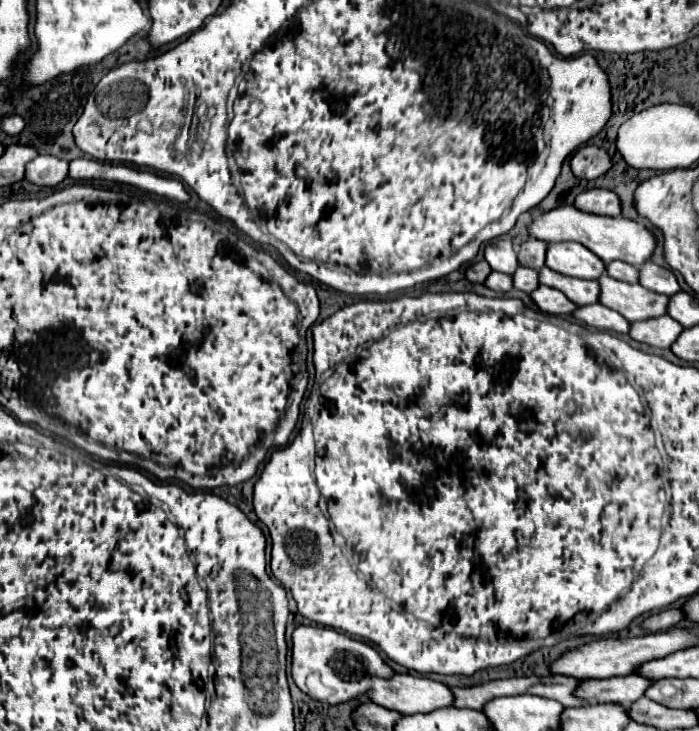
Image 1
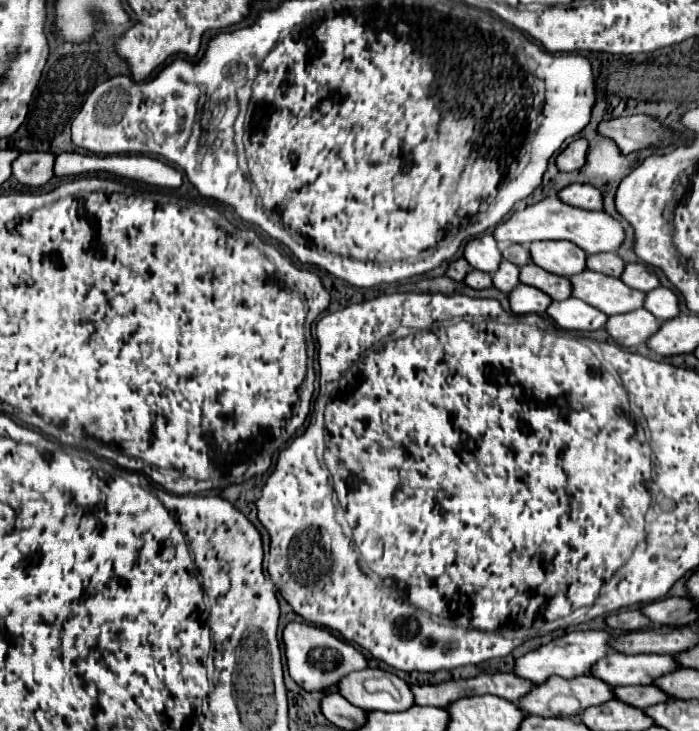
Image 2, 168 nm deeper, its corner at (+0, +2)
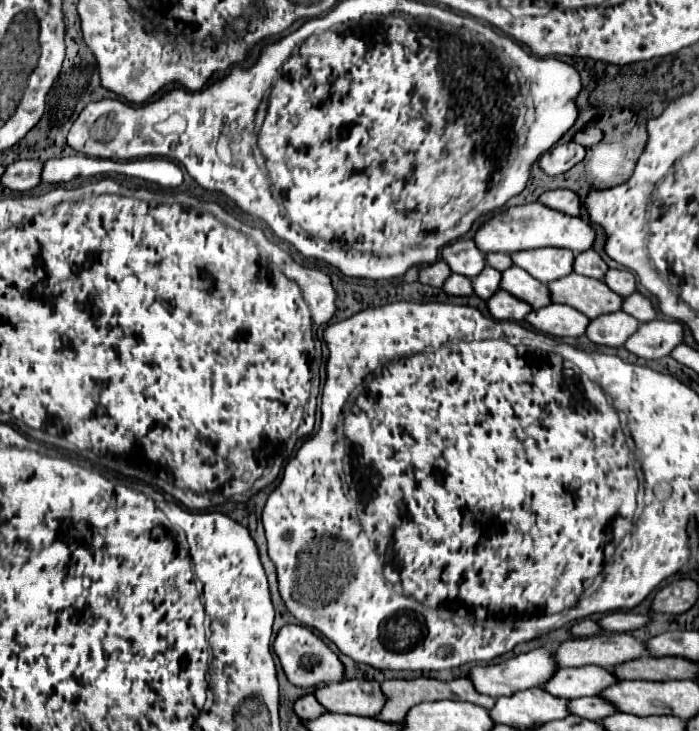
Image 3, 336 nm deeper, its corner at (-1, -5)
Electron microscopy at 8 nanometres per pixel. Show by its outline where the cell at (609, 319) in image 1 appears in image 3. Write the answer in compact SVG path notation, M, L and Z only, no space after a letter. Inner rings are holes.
M549 304L545 308L533 310L527 316L527 322L535 326L539 332L545 332L549 336L583 336L585 328L589 326L589 318L581 314L579 310L573 310L571 306L561 306L561 304Z

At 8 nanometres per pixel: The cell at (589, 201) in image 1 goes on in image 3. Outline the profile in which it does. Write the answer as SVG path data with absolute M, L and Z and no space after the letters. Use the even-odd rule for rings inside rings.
M551 190L541 194L541 204L555 208L563 214L569 216L579 216L581 214L581 198L573 190Z

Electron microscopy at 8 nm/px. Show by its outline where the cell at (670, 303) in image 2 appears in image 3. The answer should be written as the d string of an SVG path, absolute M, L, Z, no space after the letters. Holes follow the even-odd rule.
M635 292L631 294L627 300L625 300L625 312L635 316L639 322L651 322L657 318L657 310L655 310L655 304L651 302L649 296L641 294L641 292Z

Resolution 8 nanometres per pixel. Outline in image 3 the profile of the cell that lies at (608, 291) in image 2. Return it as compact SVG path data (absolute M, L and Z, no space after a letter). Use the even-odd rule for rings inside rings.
M575 272L557 282L551 282L549 290L553 302L573 306L591 320L623 310L625 298L613 292L603 280L587 278Z

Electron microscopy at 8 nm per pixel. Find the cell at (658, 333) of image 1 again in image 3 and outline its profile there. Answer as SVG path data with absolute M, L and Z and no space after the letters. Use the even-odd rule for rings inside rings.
M617 312L617 314L605 314L605 318L591 320L585 334L595 344L619 348L637 332L639 326L641 322L637 318L625 312Z

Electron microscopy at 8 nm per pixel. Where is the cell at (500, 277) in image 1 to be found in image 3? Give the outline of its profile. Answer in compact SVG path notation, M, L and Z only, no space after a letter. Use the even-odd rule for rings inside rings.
M453 274L449 278L449 282L445 282L443 290L447 294L453 294L453 296L471 296L473 294L473 282L471 278L467 276L461 276L461 274Z

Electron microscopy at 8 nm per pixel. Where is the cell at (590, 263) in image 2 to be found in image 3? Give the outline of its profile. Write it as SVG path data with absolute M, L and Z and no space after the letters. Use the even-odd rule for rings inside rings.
M587 250L585 254L577 254L575 264L573 264L573 272L583 274L583 276L595 274L595 276L589 276L589 278L597 278L597 280L603 280L607 270L609 270L609 266L605 264L605 260L595 250Z

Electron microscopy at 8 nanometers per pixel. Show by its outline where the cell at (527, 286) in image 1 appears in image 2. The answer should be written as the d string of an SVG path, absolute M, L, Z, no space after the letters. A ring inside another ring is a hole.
M502 261L500 267L496 269L496 273L492 275L492 285L504 293L512 291L518 285L518 267L508 261Z

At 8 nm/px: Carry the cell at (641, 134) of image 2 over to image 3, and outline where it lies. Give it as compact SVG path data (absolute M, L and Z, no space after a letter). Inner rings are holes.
M587 128L587 130L579 132L573 140L579 142L581 146L585 146L585 148L591 148L591 146L595 146L603 140L603 132L599 128Z

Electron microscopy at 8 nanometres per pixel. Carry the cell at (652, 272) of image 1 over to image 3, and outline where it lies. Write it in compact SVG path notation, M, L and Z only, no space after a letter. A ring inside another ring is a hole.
M609 270L605 276L605 282L611 286L611 290L615 290L621 296L631 296L633 292L637 292L635 286L635 276L629 270Z

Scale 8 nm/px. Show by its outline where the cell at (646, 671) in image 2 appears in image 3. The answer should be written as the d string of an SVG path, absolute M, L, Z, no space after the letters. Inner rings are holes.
M601 666L559 668L557 674L553 674L553 678L549 680L549 684L545 684L545 690L573 700L581 696L597 696L619 682L621 680L613 670Z

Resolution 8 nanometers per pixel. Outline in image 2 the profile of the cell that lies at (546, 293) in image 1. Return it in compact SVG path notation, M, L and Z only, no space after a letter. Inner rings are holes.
M516 285L516 291L508 293L508 301L510 301L510 309L516 315L528 315L528 313L538 313L544 315L546 307L552 303L552 299L538 291L536 287L526 287L526 285Z

